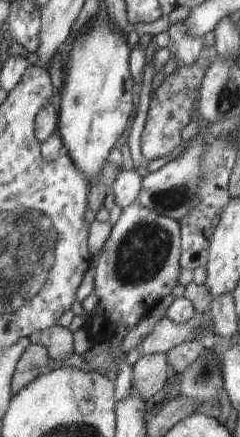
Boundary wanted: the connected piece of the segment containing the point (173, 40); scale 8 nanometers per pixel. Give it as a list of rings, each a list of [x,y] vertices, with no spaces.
[[[183,21],[169,25],[170,53],[174,55],[176,63],[180,65],[194,65],[196,59],[204,53],[204,41],[200,37],[194,37],[188,33]]]

